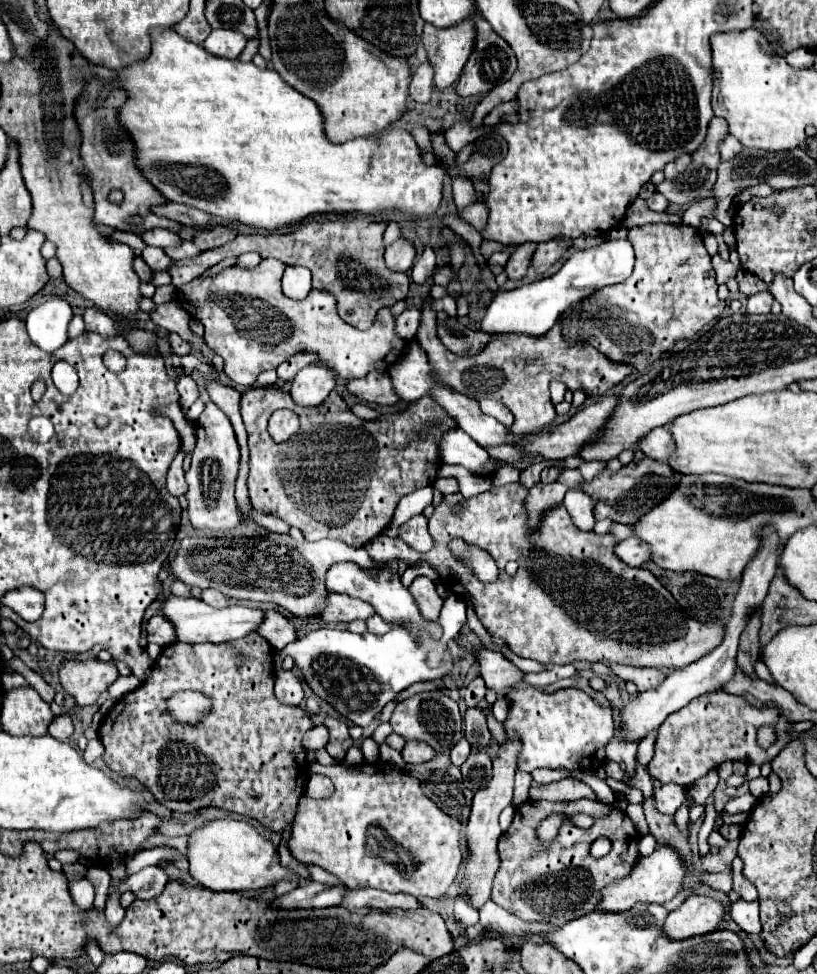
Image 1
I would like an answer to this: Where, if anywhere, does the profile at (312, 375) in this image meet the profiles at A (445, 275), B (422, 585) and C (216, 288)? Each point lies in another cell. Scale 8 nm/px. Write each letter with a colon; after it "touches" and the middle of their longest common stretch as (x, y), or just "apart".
A: apart
B: apart
C: touches (328, 367)

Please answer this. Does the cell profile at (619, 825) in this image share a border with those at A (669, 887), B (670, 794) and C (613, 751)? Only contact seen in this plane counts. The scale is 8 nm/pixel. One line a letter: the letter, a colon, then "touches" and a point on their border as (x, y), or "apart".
A: touches (615, 880)
B: apart
C: apart

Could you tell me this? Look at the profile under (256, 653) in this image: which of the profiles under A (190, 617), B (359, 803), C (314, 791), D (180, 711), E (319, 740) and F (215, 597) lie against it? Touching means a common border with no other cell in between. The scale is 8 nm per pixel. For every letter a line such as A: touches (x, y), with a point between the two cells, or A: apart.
A: touches (215, 642)
B: touches (296, 807)
C: touches (307, 783)
D: touches (187, 691)
E: touches (302, 740)
F: apart

